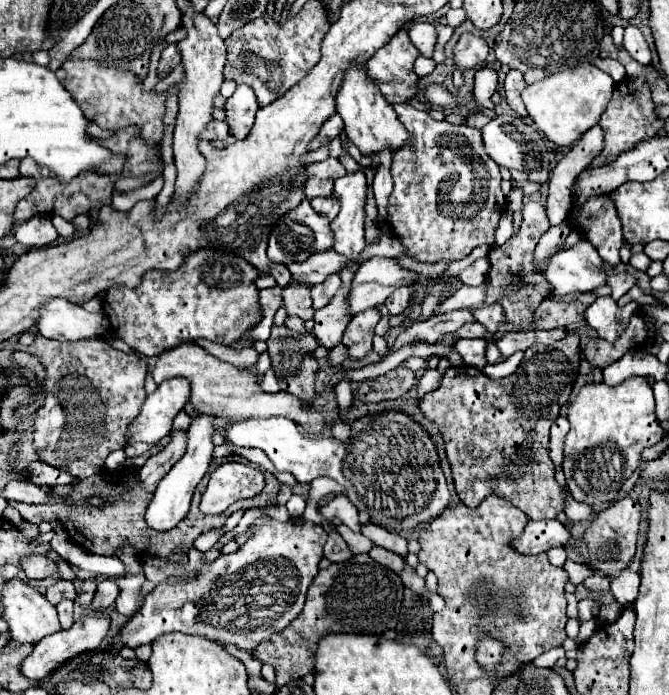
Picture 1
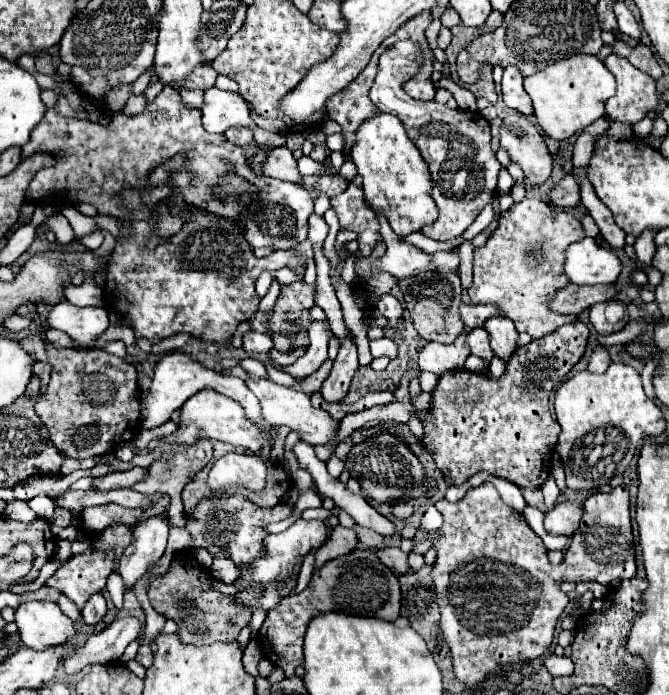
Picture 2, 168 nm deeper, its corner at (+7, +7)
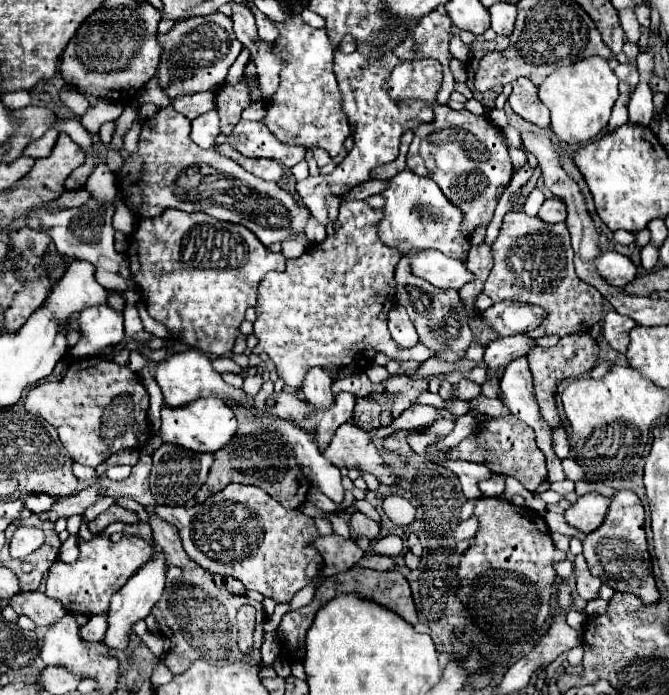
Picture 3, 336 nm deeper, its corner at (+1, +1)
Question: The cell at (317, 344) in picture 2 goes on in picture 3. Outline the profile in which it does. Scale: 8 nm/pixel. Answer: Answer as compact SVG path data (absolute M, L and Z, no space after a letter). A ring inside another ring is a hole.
M310 369L310 373L306 373L304 383L302 383L302 393L308 399L308 403L312 403L318 409L328 409L334 403L334 395L330 393L330 375L326 373L326 369Z

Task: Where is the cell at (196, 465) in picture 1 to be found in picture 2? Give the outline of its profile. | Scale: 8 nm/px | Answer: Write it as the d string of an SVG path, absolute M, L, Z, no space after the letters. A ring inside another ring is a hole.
M150 517L134 527L132 543L120 557L118 573L124 579L126 591L146 575L148 567L154 565L166 551L168 541L168 521L162 517Z

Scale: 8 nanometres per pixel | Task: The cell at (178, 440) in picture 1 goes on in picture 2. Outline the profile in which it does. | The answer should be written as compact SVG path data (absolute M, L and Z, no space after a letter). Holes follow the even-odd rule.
M134 467L132 471L124 471L124 473L108 473L104 477L94 479L92 487L98 491L112 491L112 489L120 489L120 487L130 487L130 483L136 483L140 479L144 479L146 469L142 467Z

